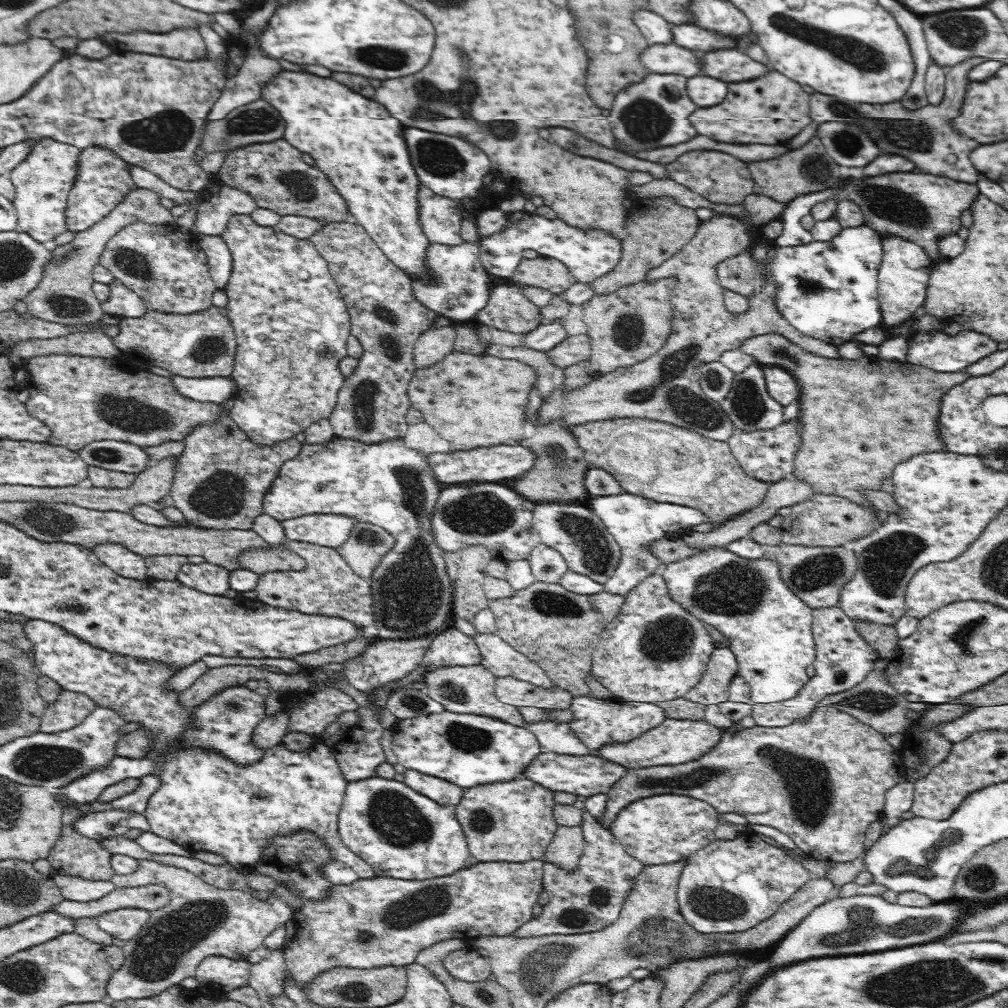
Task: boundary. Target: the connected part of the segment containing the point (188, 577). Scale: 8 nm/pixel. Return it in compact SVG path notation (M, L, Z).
M205 561L200 564L184 564L177 578L200 592L222 596L230 589L229 574L227 568Z

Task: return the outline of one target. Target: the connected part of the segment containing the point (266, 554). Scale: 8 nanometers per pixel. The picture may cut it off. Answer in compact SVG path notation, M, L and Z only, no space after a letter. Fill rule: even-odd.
M283 543L244 550L237 558L237 564L259 575L268 571L301 571L307 567L306 560L285 548Z

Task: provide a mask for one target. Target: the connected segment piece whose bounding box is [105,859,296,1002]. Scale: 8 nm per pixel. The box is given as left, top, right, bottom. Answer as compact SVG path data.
M140 859L138 868L132 874L111 878L116 888L137 887L150 883L164 883L170 889L171 901L162 909L156 909L150 914L150 920L144 928L132 939L125 940L122 947L125 954L125 962L120 970L112 974L108 980L105 992L109 1001L126 1001L140 998L154 997L169 986L178 985L183 978L196 976L196 967L202 959L209 955L218 955L232 958L238 961L247 961L249 954L263 946L264 939L274 930L282 930L285 922L296 911L289 908L288 901L273 891L256 890L251 886L245 889L224 889L204 882L199 876L188 870L156 863L152 860Z

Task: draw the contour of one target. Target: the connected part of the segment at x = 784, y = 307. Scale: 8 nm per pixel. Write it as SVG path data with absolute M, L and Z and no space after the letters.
M868 226L843 229L829 242L813 241L801 246L777 247L771 260L771 278L776 286L775 308L794 329L808 337L822 340L837 347L853 341L857 334L868 328L881 326L879 305L878 268L881 266L882 237Z

